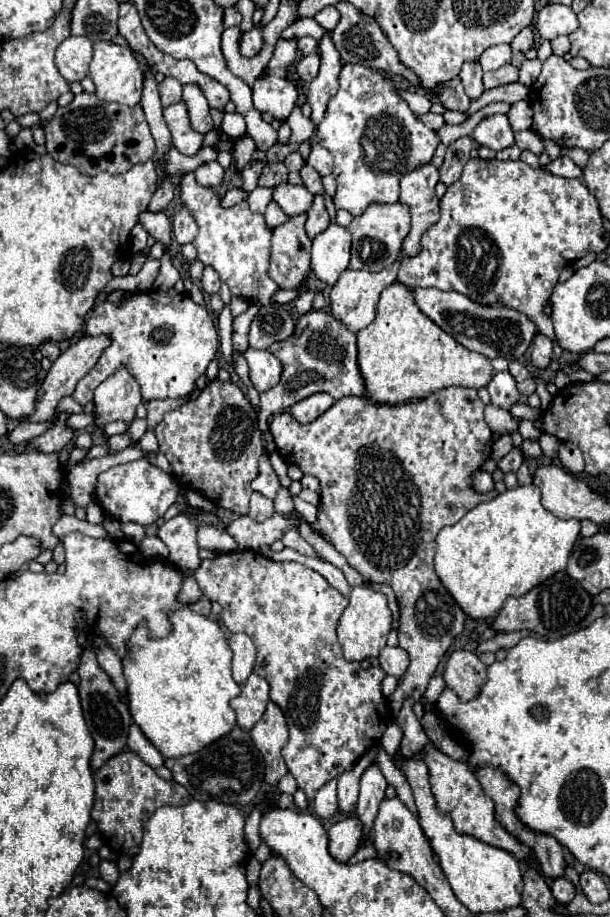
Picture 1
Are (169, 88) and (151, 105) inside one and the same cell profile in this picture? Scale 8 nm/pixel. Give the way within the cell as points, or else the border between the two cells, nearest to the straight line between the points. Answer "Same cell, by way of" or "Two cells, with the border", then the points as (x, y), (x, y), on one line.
Two cells, with the border (157, 84), (160, 101), (163, 108)

